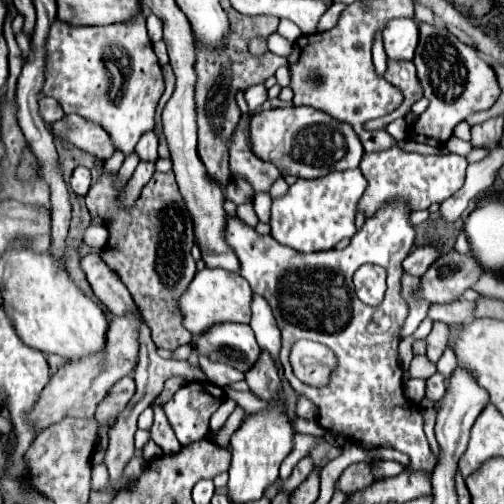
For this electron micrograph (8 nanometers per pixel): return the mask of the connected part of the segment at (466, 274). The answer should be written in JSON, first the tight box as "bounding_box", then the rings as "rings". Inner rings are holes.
{"bounding_box":[414,250,484,304],"rings":[[[450,250],[442,254],[422,274],[420,286],[414,290],[414,294],[422,300],[428,300],[430,304],[452,302],[464,290],[472,288],[472,284],[482,272],[484,270],[476,264],[476,260],[470,254],[462,256],[456,250]]]}

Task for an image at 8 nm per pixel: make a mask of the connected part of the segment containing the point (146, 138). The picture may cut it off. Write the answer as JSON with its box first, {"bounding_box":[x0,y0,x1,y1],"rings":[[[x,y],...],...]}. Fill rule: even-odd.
{"bounding_box":[136,132,158,162],"rings":[[[146,132],[136,144],[136,154],[142,162],[156,162],[158,160],[156,148],[158,148],[158,138],[154,136],[154,132]]]}

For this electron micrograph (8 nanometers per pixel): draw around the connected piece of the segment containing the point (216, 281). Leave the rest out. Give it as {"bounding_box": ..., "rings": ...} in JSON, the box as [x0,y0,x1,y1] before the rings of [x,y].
{"bounding_box":[178,268,254,336],"rings":[[[204,268],[204,270],[196,272],[192,284],[184,292],[184,296],[178,300],[178,306],[184,314],[184,326],[194,336],[200,336],[206,330],[210,330],[212,326],[224,324],[224,322],[250,324],[252,296],[254,296],[252,288],[248,286],[248,282],[244,282],[244,278],[240,278],[238,272],[228,272],[222,268],[216,268],[216,270]]]}

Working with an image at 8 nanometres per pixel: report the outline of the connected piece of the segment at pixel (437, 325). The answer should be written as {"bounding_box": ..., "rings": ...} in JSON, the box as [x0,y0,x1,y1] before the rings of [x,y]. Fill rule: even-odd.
{"bounding_box":[426,322,448,364],"rings":[[[434,322],[432,332],[426,336],[426,356],[434,364],[438,362],[438,358],[446,348],[446,340],[448,340],[448,326],[444,322]]]}

